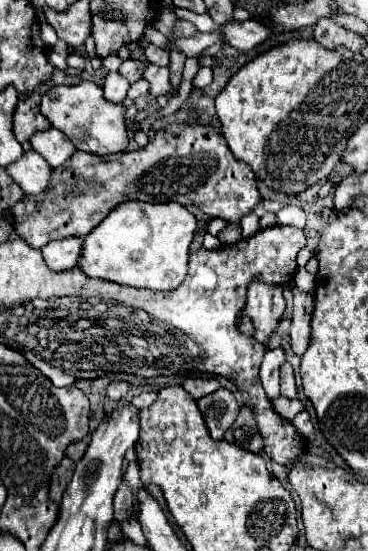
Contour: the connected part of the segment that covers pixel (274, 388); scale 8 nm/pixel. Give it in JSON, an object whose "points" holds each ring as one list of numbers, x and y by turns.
{"points":[[281,348,275,350,267,350,263,364,261,364,261,384,263,390,267,392,267,396,273,400,275,396,279,396,279,366,285,360,285,352]]}

